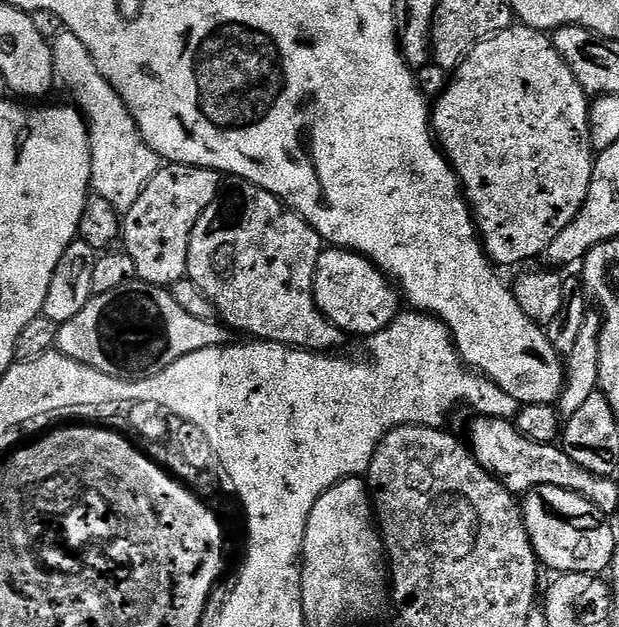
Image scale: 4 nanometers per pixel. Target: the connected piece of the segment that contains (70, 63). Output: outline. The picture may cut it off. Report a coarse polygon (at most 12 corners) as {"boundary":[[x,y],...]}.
{"boundary":[[72,30],[53,39],[56,78],[82,102],[106,172],[130,209],[158,172],[133,112]]}

